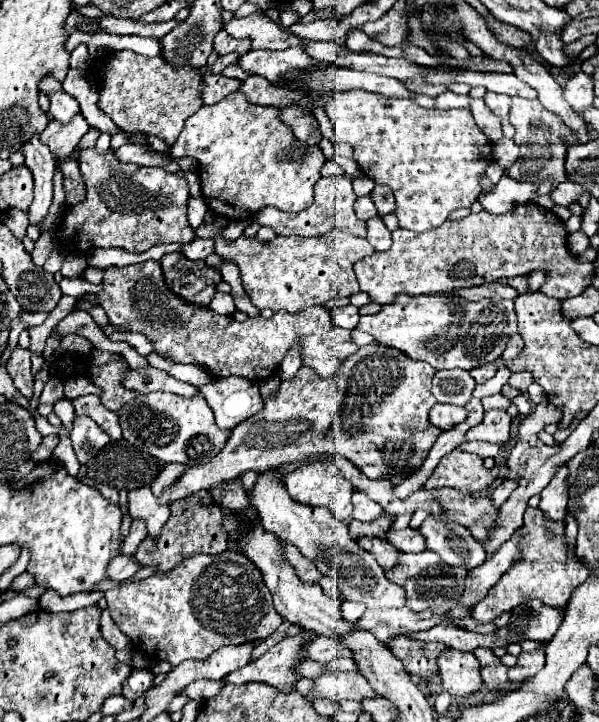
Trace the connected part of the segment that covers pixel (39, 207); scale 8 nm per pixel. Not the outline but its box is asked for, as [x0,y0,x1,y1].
[23,133,55,225]

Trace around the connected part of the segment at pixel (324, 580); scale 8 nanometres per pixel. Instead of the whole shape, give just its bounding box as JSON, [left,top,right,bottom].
[319,576,344,602]

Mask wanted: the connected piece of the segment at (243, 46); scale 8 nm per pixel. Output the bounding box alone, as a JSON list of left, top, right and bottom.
[213,31,251,55]

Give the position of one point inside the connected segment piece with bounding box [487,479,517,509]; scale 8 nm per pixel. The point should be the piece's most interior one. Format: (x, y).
(500, 495)

